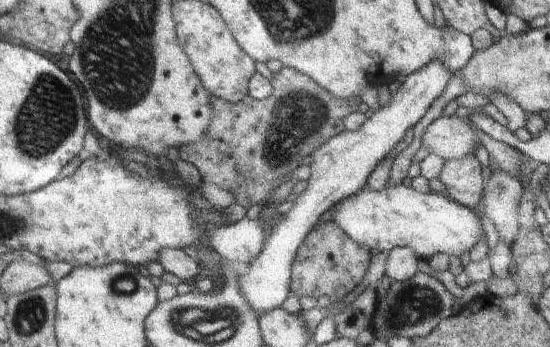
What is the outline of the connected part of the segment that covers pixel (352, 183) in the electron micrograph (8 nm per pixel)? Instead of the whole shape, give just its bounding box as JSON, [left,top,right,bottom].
[240,60,454,317]

